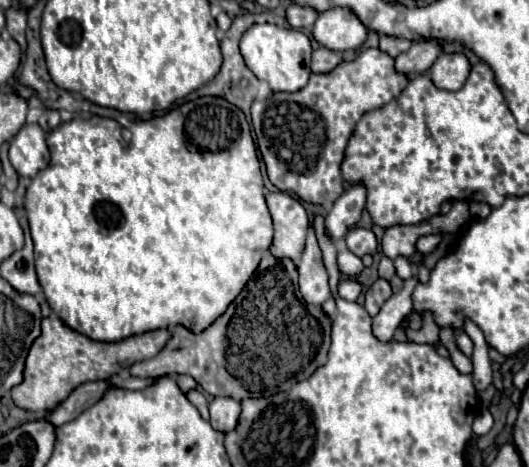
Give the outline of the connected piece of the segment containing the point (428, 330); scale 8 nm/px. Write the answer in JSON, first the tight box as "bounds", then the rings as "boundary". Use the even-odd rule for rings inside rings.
{"bounds":[411,314,439,346],"boundary":[[[425,314],[423,320],[425,322],[423,322],[421,330],[417,330],[415,334],[411,334],[411,340],[419,342],[419,344],[431,344],[431,346],[439,344],[439,326],[435,324],[433,316],[431,314]]]}

